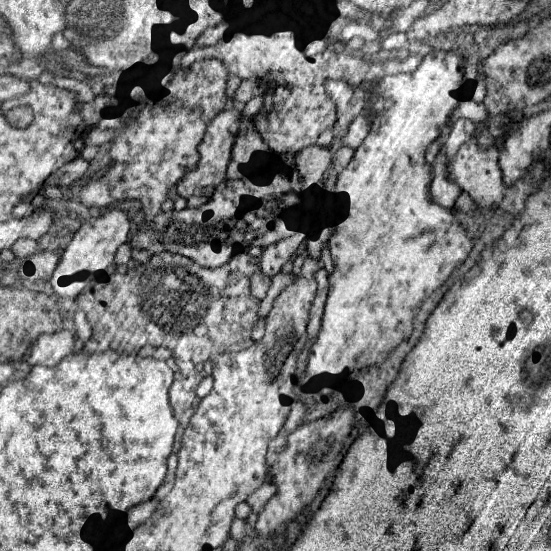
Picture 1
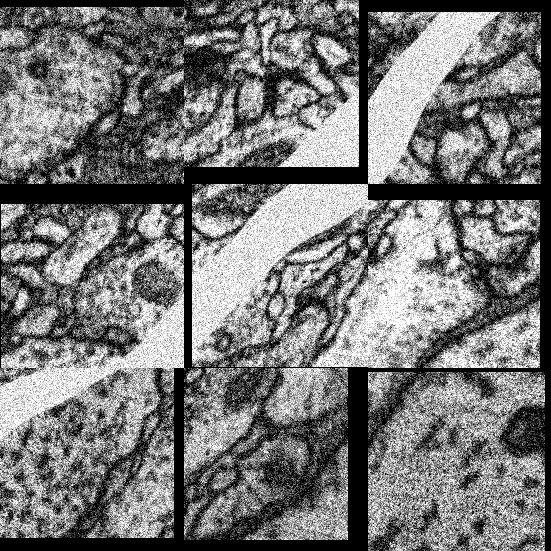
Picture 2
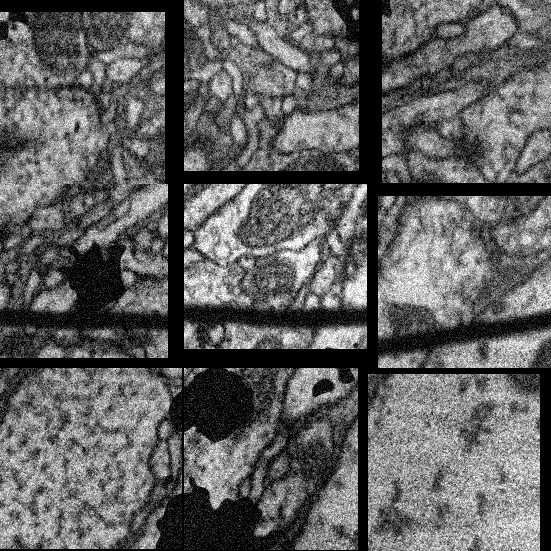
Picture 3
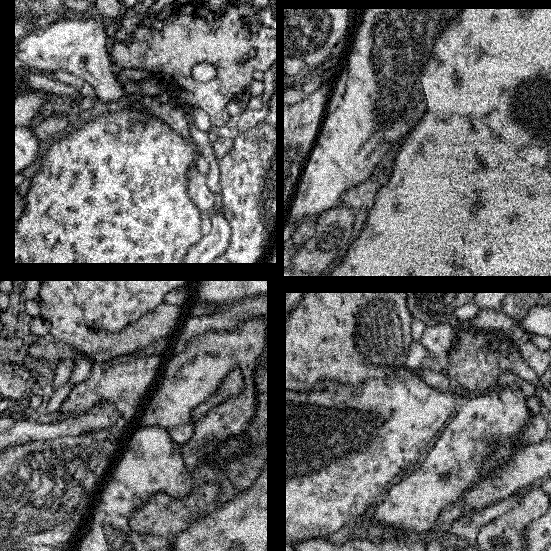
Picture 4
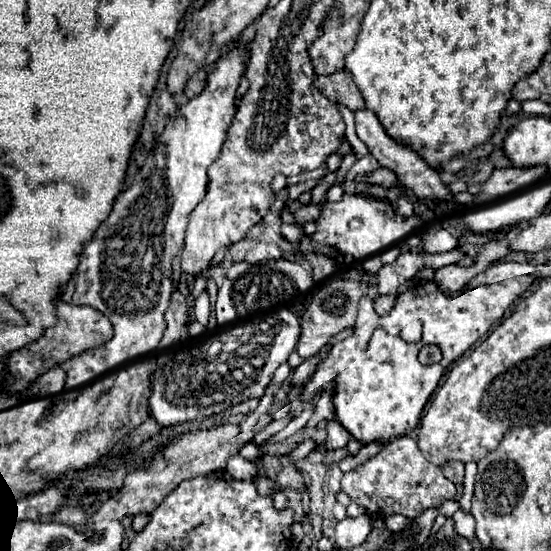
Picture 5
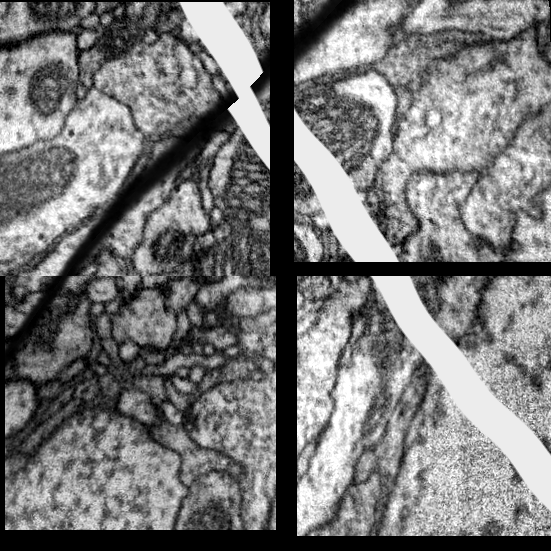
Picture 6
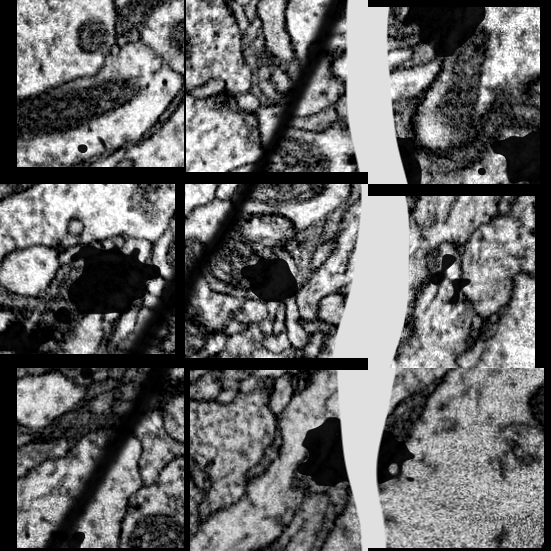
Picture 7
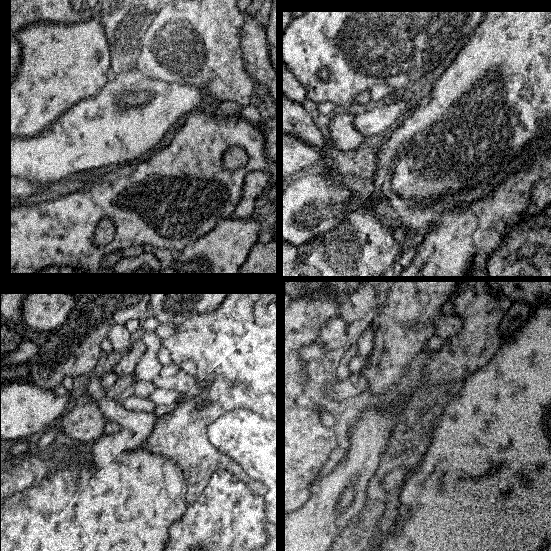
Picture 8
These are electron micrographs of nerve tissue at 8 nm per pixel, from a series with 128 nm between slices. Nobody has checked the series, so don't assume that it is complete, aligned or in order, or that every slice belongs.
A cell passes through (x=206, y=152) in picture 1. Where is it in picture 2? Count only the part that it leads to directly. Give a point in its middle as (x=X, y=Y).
(x=223, y=123)

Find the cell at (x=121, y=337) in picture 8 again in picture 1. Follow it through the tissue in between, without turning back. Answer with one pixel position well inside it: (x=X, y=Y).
(x=23, y=248)

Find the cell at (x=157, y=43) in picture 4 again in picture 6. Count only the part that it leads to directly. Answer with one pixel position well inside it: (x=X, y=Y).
(x=152, y=325)

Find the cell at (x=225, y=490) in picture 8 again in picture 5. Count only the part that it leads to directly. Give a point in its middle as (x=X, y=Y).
(x=343, y=22)

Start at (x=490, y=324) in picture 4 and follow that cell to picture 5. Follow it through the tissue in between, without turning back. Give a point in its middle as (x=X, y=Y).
(x=395, y=522)

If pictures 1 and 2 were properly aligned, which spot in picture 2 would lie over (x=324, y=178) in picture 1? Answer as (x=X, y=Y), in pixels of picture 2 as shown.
(x=367, y=210)

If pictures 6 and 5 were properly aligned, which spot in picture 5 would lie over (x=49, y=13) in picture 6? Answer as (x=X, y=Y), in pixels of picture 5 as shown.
(x=497, y=548)

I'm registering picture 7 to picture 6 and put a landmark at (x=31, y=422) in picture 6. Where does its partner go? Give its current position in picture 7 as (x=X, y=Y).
(x=52, y=422)

